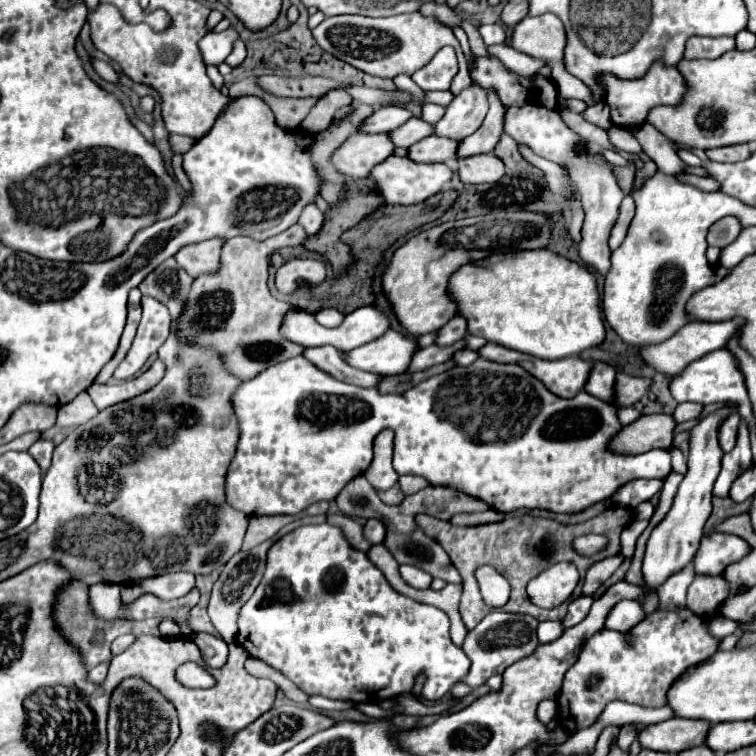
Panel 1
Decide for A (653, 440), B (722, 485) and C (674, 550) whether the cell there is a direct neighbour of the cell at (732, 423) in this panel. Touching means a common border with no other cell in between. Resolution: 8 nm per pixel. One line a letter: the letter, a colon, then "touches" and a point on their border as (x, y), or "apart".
A: apart
B: touches (736, 438)
C: touches (717, 432)

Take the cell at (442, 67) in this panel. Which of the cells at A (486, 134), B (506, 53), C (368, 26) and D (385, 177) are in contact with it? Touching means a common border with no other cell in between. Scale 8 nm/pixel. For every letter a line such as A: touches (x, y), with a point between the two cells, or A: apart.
A: apart
B: apart
C: touches (433, 57)
D: apart

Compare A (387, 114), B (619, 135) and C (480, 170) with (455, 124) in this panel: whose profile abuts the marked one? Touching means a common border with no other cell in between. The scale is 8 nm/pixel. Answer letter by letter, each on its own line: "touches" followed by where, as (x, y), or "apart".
A: apart
B: apart
C: apart

